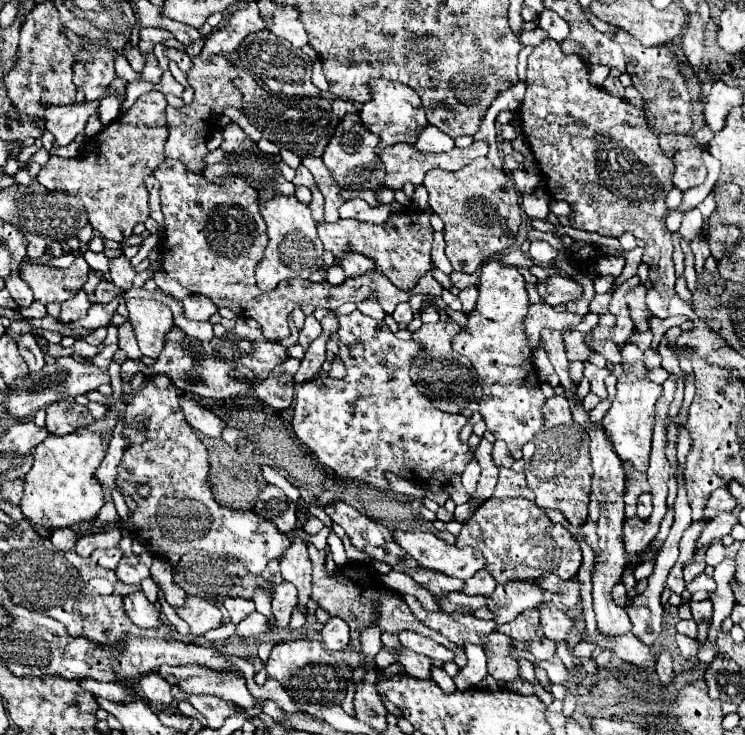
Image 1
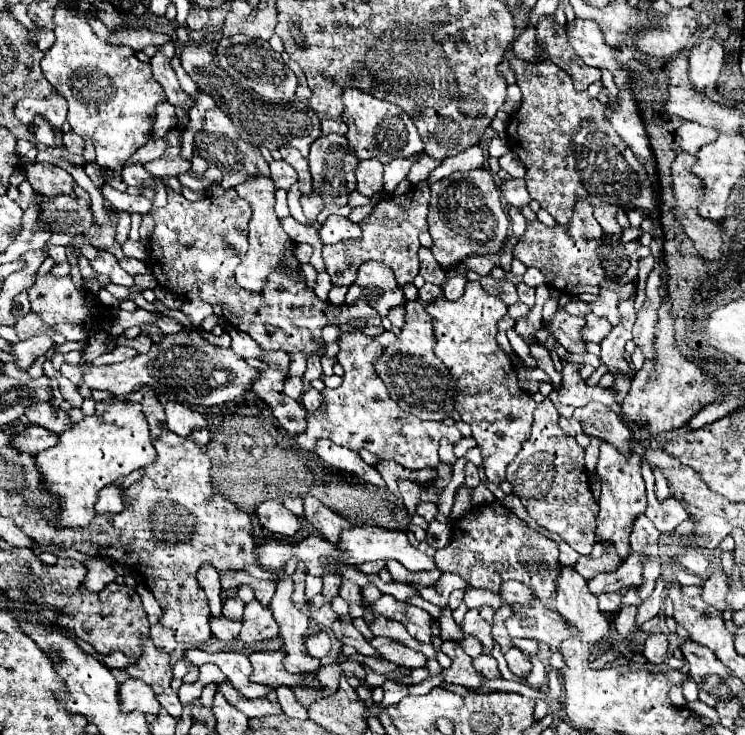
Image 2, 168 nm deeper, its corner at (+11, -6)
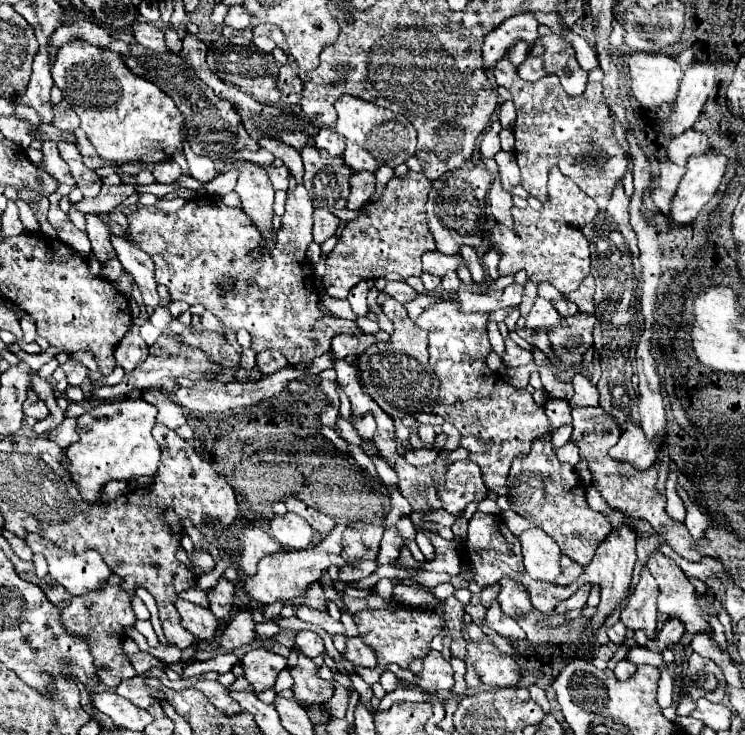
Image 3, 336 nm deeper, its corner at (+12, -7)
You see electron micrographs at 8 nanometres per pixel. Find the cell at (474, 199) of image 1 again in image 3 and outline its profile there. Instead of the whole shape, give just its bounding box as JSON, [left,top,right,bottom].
[426,166,492,254]

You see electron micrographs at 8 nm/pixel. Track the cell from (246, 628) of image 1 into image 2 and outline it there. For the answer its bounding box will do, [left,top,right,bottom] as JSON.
[211,617,241,641]

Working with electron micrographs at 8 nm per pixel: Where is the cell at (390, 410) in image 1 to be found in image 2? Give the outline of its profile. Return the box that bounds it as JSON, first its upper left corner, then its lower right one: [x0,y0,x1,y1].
[295,331,461,469]

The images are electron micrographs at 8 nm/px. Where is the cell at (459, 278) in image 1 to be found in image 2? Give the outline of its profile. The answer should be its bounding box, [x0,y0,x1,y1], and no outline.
[419,283,441,303]

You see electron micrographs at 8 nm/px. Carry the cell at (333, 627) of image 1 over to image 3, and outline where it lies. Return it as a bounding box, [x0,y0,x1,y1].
[296,630,324,658]

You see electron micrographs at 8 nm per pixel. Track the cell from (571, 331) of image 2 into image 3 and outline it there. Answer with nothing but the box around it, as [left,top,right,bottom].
[526,298,562,328]

